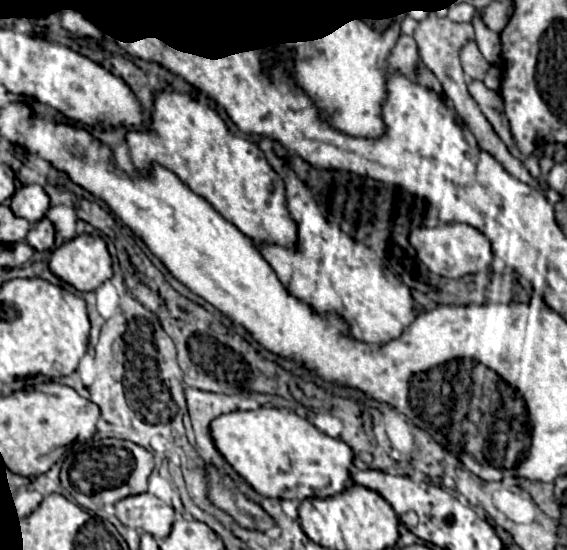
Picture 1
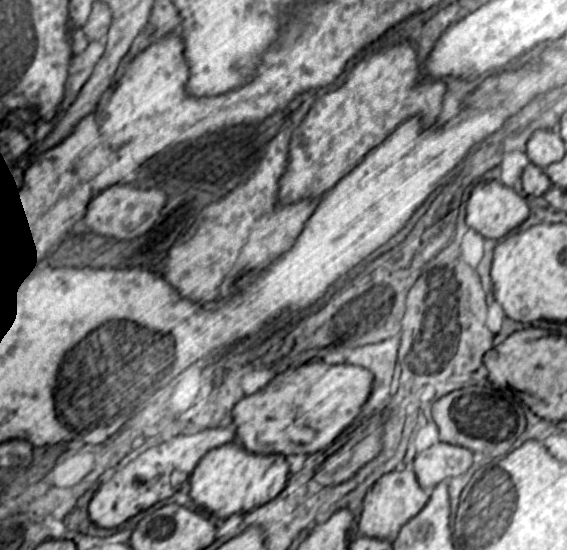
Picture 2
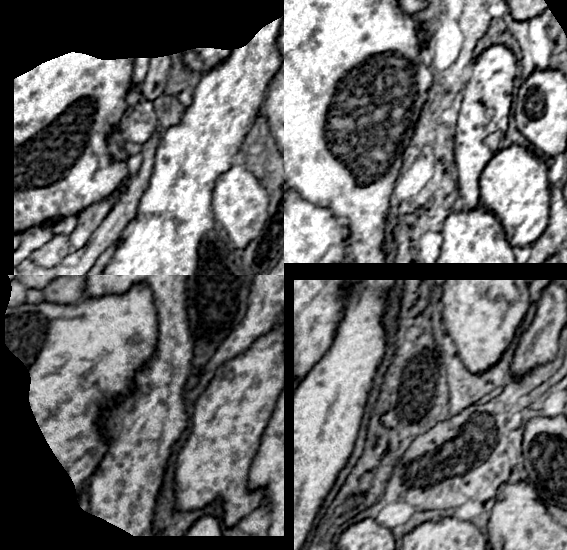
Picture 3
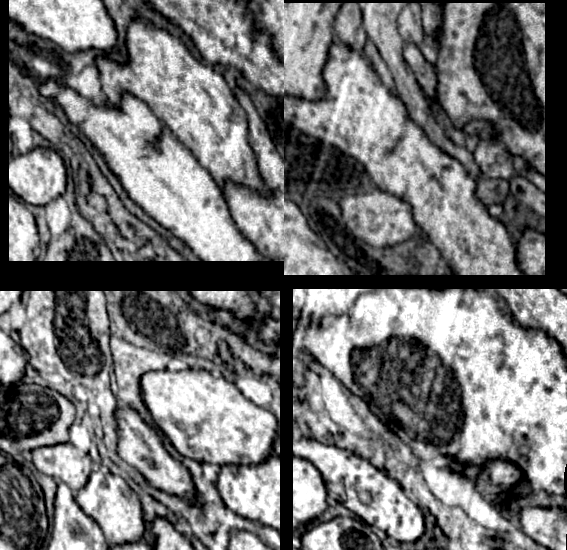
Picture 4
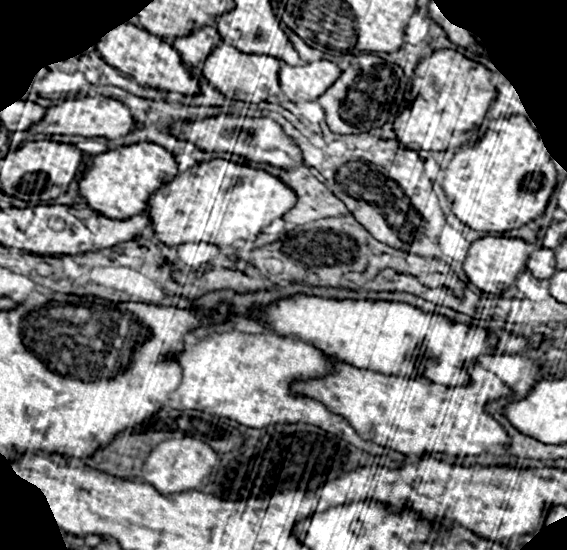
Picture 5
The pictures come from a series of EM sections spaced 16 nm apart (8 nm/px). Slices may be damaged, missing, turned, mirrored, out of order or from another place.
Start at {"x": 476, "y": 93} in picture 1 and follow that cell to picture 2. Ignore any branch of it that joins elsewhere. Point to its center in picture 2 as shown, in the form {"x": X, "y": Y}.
{"x": 80, "y": 68}

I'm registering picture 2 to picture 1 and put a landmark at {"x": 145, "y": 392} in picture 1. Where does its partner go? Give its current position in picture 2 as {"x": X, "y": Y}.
{"x": 437, "y": 341}

